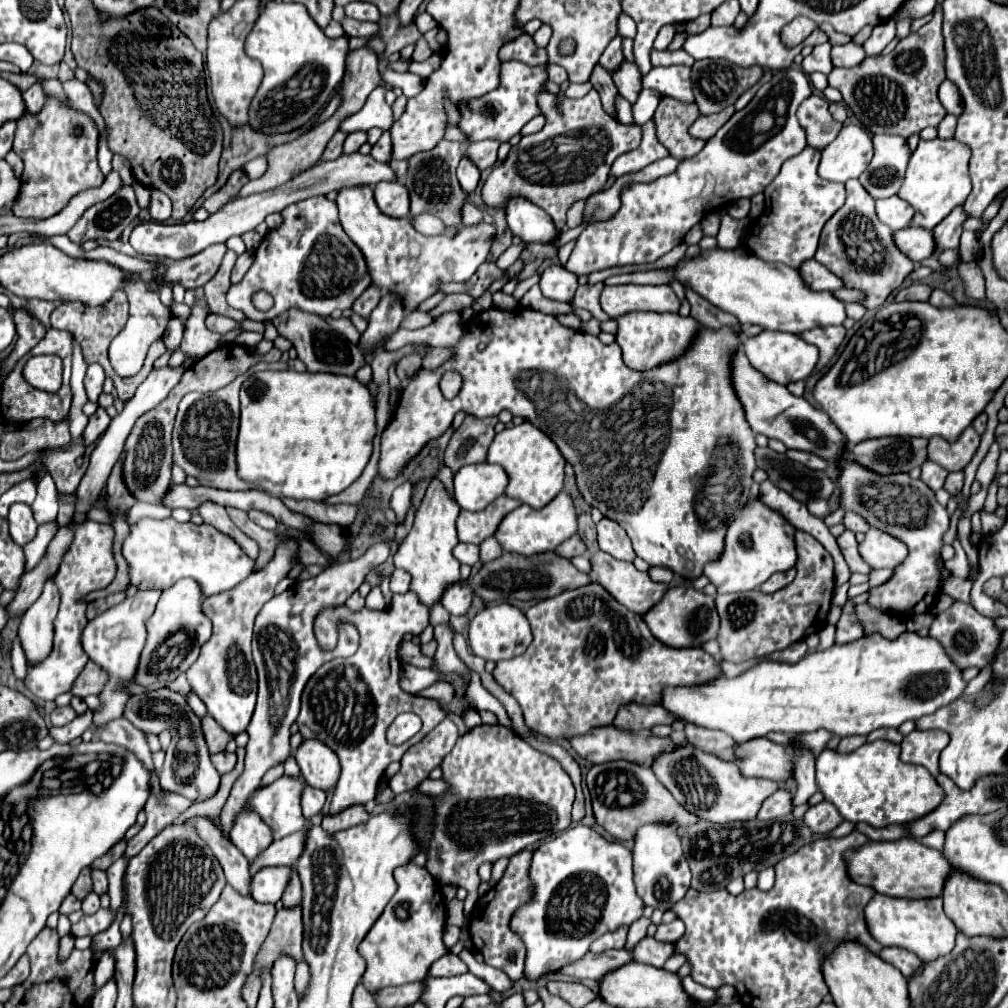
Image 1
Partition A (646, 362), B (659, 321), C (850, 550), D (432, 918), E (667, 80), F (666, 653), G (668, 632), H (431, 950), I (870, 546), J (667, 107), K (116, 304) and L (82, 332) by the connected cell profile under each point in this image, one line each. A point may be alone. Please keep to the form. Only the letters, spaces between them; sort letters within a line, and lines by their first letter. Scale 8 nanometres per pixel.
A B
C
D H
E
F
G
I
J
K L

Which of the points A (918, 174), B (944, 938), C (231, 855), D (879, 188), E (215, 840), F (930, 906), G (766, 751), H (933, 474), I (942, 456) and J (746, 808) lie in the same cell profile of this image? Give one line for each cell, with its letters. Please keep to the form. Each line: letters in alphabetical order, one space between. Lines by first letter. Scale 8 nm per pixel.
A
B F
C E
D
G
H
I
J

